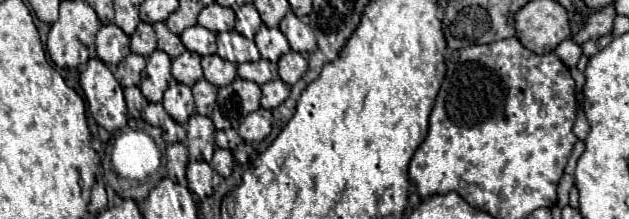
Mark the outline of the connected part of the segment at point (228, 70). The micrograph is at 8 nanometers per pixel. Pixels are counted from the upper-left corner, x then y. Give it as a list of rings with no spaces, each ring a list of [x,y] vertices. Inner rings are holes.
[[[218,54],[204,56],[202,58],[202,68],[204,68],[204,78],[214,84],[214,86],[226,86],[236,78],[236,66],[228,60],[222,60]]]

